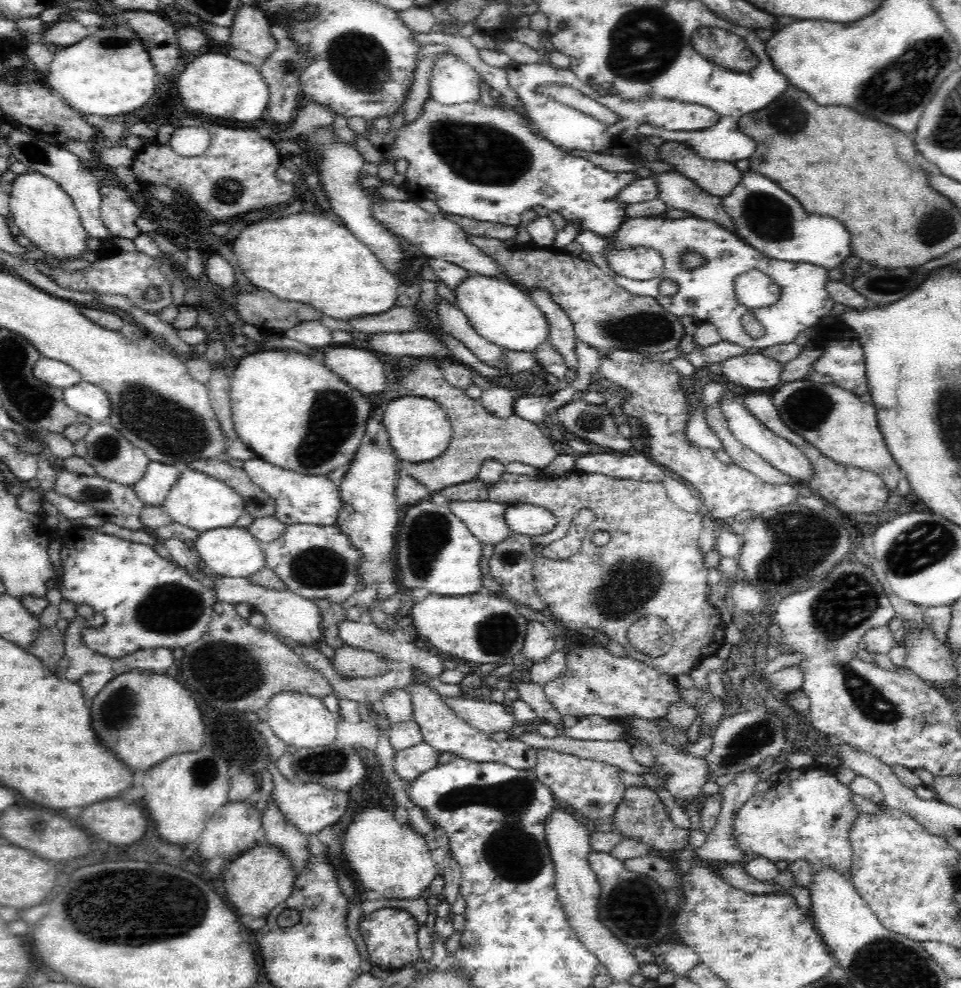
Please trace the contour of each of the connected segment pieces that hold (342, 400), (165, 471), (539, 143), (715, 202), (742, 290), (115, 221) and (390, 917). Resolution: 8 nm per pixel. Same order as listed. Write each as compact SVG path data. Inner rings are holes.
M268 350L268 352L256 351L256 354L244 355L240 358L240 364L237 364L236 370L233 371L230 377L230 402L232 411L232 422L234 430L238 433L238 438L241 440L256 456L270 461L278 465L278 467L284 467L286 469L292 469L292 471L298 471L304 475L318 476L327 475L329 472L336 470L341 466L346 466L354 460L354 456L357 454L358 447L361 443L366 428L366 420L370 418L370 412L372 412L372 406L368 402L368 396L365 393L358 391L357 388L346 383L338 373L331 370L326 364L320 364L320 362L312 362L312 358L300 354L300 352L280 352L280 350Z
M150 461L144 476L132 488L145 505L160 506L178 481L178 476L180 468Z
M428 96L421 108L420 116L409 124L403 124L395 135L394 142L386 145L382 141L381 133L371 125L366 128L368 140L374 145L378 153L382 153L382 162L397 162L398 159L408 161L403 187L410 195L410 199L418 202L432 200L444 216L450 214L463 218L482 221L483 223L504 224L514 227L521 224L521 216L534 206L544 206L549 211L556 212L567 223L574 223L582 231L589 231L599 239L607 240L607 248L603 255L608 261L610 269L619 276L631 280L652 280L663 273L663 258L652 248L626 248L617 245L617 233L622 224L629 219L629 205L621 200L621 191L629 184L636 182L637 176L631 172L610 172L594 165L580 156L574 156L568 151L557 147L553 142L544 139L540 134L536 136L530 130L531 120L527 112L516 112L508 104L500 106L484 106L482 102L466 101L454 106L438 104ZM544 190L554 190L554 196L544 194Z
M676 171L660 172L650 176L656 176L660 184L658 198L665 202L668 209L686 211L692 213L694 217L716 221L729 232L735 233L734 224L726 215L721 198L711 196L694 181Z
M750 269L734 281L736 300L749 309L770 307L780 299L780 291L768 275L758 269Z
M102 181L99 193L102 197L100 215L112 238L120 237L134 241L143 234L136 226L136 220L141 215L140 208L126 189Z
M384 907L368 914L359 922L359 930L373 966L380 966L380 972L388 969L394 972L408 964L421 961L420 948L418 948L418 925L416 919L406 910L394 907Z

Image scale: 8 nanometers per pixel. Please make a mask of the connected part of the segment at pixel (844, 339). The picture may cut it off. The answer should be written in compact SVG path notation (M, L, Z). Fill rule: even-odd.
M844 327L837 341L818 343L824 354L813 364L818 374L826 374L840 388L853 392L857 397L869 392L865 373L865 359L858 334Z

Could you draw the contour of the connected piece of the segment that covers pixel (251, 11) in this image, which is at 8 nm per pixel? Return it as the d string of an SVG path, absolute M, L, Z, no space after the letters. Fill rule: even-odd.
M238 6L232 18L228 41L232 48L245 50L263 61L277 50L270 21L255 6Z

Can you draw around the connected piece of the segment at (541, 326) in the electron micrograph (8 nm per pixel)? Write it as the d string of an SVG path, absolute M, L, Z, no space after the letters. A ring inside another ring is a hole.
M476 275L467 277L455 288L457 307L467 316L471 327L484 339L516 352L533 355L544 341L549 340L548 323L542 311L530 300L526 290L507 278Z

